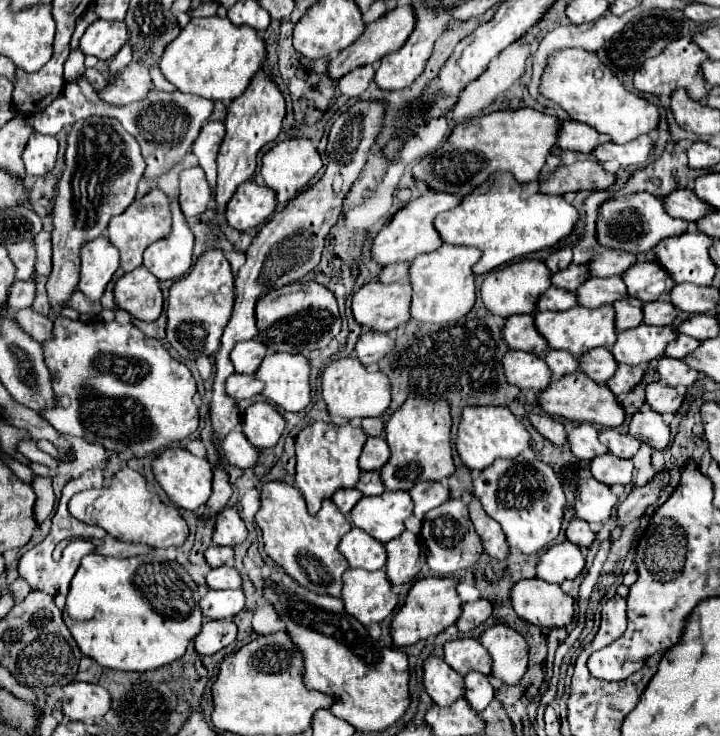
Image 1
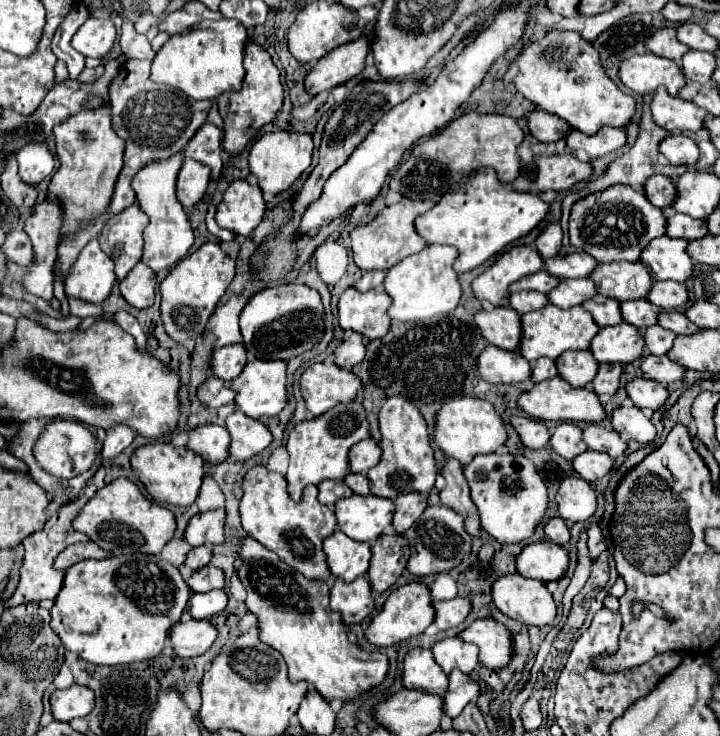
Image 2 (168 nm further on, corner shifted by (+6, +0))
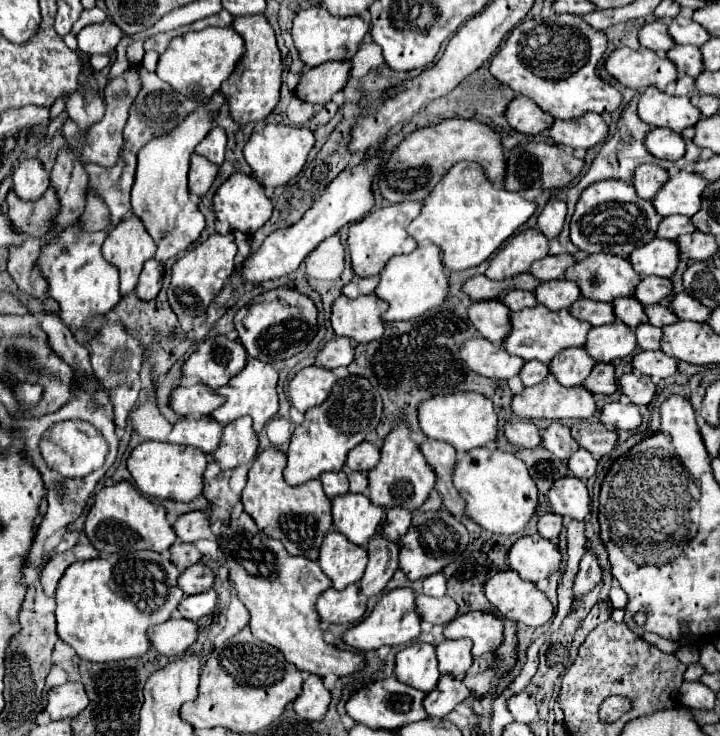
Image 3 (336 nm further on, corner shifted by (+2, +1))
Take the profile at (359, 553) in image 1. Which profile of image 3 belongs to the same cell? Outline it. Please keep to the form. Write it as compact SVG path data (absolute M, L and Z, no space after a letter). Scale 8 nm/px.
M332 530L324 536L318 564L332 580L332 586L336 590L344 590L348 584L360 582L368 564L368 552L366 548L352 544L340 532Z

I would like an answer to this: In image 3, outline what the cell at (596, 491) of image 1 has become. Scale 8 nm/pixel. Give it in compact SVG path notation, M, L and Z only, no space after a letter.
M564 476L556 480L548 498L554 512L560 516L584 520L586 514L590 512L590 496L586 484L576 476Z

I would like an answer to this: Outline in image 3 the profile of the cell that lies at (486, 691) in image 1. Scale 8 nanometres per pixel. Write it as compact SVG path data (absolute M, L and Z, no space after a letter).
M444 674L440 676L438 688L426 696L426 712L428 716L444 718L468 696L470 696L470 690L464 686L462 680L454 680L454 676Z

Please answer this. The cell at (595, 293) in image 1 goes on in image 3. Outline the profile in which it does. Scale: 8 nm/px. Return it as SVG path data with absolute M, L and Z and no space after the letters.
M552 280L552 282L544 282L536 288L536 300L544 306L548 306L550 310L562 310L562 308L570 308L580 296L580 288L578 284L574 284L572 280Z

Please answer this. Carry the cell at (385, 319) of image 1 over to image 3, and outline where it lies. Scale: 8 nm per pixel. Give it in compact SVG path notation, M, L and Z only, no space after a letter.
M376 294L348 298L340 296L332 306L332 328L336 336L348 336L352 340L370 342L382 336L384 322L382 314L388 310L388 304L378 300Z

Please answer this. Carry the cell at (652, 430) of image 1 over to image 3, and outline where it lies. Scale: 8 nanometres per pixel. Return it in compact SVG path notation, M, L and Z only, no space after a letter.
M610 402L602 408L600 422L610 430L638 430L642 424L642 414L634 404Z

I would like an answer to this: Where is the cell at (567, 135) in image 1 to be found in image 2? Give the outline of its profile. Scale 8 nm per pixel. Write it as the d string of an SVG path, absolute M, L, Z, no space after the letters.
M534 109L526 115L526 127L532 137L536 137L538 141L544 141L544 143L564 139L566 133L572 129L566 121L554 117L552 113L546 113L542 109Z

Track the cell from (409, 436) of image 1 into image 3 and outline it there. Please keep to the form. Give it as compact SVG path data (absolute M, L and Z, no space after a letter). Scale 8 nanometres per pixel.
M406 420L398 422L384 438L384 446L380 450L380 462L368 472L368 488L370 488L370 500L382 508L408 508L414 510L424 504L428 494L432 492L436 484L436 472L426 462L426 458L420 452L420 446L410 438L412 430Z

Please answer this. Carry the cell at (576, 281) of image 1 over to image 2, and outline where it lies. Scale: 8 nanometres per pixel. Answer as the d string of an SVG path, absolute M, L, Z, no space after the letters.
M542 269L542 271L534 273L534 275L528 275L528 277L520 279L520 281L516 281L516 283L512 283L510 289L508 289L508 293L516 293L520 289L536 289L536 291L542 291L542 293L550 293L550 289L554 289L556 285L558 285L558 279L552 277L552 275L548 275Z

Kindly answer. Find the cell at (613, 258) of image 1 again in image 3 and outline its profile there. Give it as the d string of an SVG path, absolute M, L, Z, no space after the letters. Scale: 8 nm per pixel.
M558 254L558 256L546 256L538 262L532 264L530 272L540 278L542 282L548 282L548 280L558 280L558 278L564 278L566 270L576 264L576 256L574 254Z

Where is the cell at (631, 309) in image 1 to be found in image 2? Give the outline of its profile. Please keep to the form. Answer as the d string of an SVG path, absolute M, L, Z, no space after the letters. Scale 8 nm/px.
M594 295L590 301L584 301L582 307L594 317L594 321L600 327L618 325L622 321L622 317L620 317L620 303L614 301L614 299L610 299L610 297Z

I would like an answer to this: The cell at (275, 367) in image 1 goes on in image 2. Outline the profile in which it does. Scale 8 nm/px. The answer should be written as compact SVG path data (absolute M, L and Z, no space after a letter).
M260 359L250 361L244 367L244 371L226 385L236 393L234 397L236 409L240 409L252 419L274 417L286 405L286 361L260 361Z

